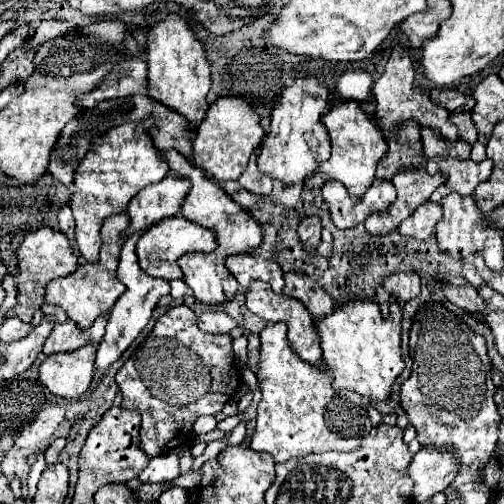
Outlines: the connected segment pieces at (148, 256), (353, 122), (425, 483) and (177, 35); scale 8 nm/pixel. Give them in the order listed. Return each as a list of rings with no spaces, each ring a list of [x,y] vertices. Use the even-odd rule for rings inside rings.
[[[181,216],[165,218],[163,222],[151,226],[145,234],[141,234],[137,242],[137,258],[143,272],[147,272],[153,278],[165,278],[165,280],[183,279],[183,273],[177,260],[187,252],[213,252],[217,246],[213,230],[195,226],[193,222],[187,222]]]
[[[343,102],[323,116],[323,124],[331,138],[331,158],[323,162],[321,174],[325,180],[341,182],[351,196],[361,198],[375,180],[375,168],[387,154],[387,140],[375,122],[357,106],[357,102]]]
[[[419,450],[411,460],[407,474],[413,478],[415,502],[425,502],[433,494],[443,492],[451,478],[455,478],[455,458],[451,454],[439,454],[439,450]]]
[[[169,16],[165,22],[157,24],[147,38],[147,96],[159,104],[179,112],[187,122],[197,128],[207,114],[207,92],[209,92],[209,62],[201,42],[195,38],[193,30],[179,18]]]

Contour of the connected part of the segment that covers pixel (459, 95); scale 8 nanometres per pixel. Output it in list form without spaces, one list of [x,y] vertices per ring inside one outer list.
[[[447,88],[447,90],[431,90],[429,98],[443,106],[445,110],[449,112],[471,112],[473,110],[473,104],[475,100],[459,90],[453,90],[453,88]]]

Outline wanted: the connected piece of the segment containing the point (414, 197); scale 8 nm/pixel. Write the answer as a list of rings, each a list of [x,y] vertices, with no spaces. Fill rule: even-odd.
[[[417,168],[399,172],[391,182],[397,190],[397,200],[383,214],[371,214],[371,218],[363,222],[365,230],[373,236],[385,236],[397,230],[405,218],[409,218],[421,204],[429,200],[433,190],[445,182],[445,176],[429,176],[425,168]]]

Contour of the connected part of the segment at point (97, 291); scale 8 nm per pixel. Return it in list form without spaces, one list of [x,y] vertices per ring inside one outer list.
[[[113,214],[105,220],[101,228],[101,258],[95,264],[81,264],[73,274],[65,278],[55,278],[47,286],[45,302],[59,306],[67,312],[67,318],[73,320],[81,330],[87,330],[99,316],[107,316],[117,298],[125,292],[125,284],[121,284],[115,276],[117,262],[119,262],[119,252],[123,246],[123,230],[127,230],[127,214]]]

